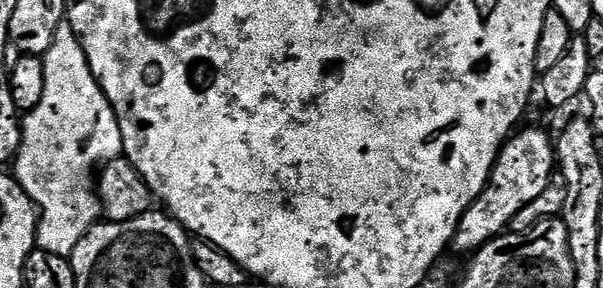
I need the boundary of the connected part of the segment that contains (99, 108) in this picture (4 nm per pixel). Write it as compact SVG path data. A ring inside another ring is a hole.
M69 24L56 28L54 42L48 52L41 55L41 60L44 64L44 96L40 96L40 104L36 104L36 108L32 108L21 119L20 162L30 170L17 171L16 177L26 195L34 201L40 211L37 249L47 250L64 258L72 253L76 244L80 244L86 233L100 221L102 203L98 201L96 171L107 162L123 157L122 137L112 104L100 88L88 64L84 48Z

